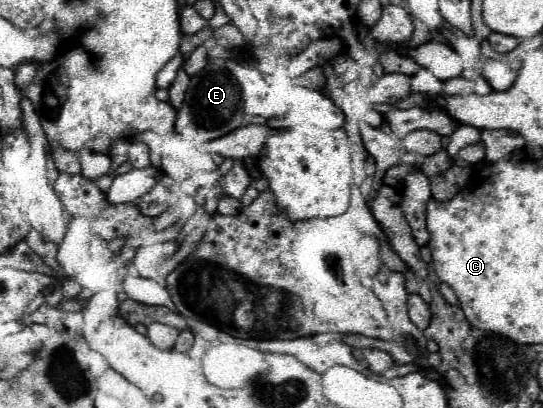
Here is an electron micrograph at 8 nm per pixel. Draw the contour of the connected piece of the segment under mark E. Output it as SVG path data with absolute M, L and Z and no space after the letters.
M209 62L199 74L191 76L191 84L187 90L187 98L185 104L181 106L181 110L177 112L177 122L175 122L175 130L181 134L185 132L185 136L199 136L199 142L209 142L215 140L219 136L229 134L231 130L235 130L237 126L243 124L243 106L241 106L241 90L237 88L237 82L233 78L233 74L221 64L221 62Z

